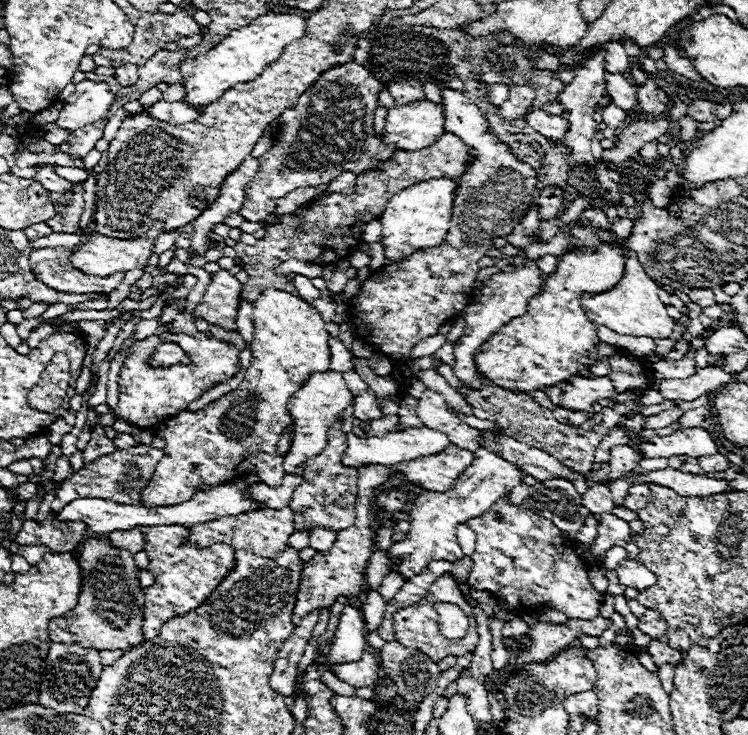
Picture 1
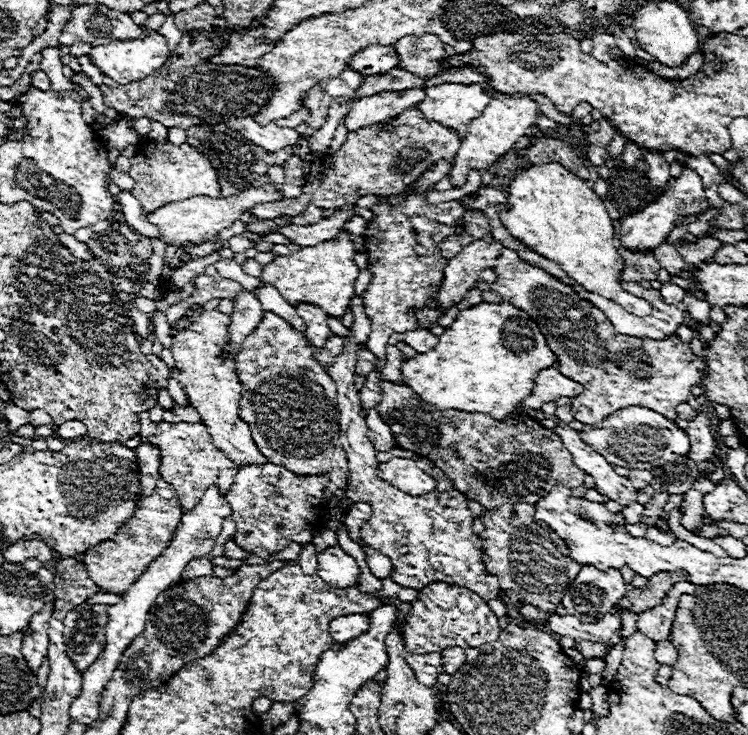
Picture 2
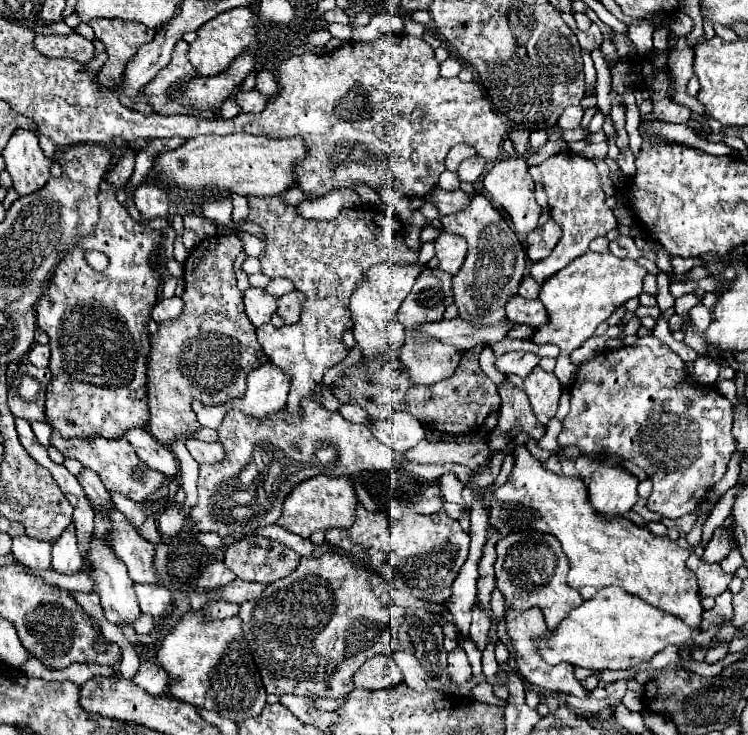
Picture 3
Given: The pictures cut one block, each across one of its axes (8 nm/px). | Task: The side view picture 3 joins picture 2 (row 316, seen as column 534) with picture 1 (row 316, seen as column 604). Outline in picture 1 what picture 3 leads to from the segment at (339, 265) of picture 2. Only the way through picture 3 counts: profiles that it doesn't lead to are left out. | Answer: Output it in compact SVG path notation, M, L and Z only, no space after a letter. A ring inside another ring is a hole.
M268 288L254 302L252 322L252 362L240 386L202 410L180 412L162 422L154 432L164 438L166 456L158 462L150 484L142 490L142 506L156 508L182 504L192 498L200 484L220 486L250 472L256 472L268 486L282 484L284 460L278 454L278 440L286 426L294 424L294 418L288 412L288 398L302 388L312 372L330 370L328 332L326 322L316 308L290 292Z

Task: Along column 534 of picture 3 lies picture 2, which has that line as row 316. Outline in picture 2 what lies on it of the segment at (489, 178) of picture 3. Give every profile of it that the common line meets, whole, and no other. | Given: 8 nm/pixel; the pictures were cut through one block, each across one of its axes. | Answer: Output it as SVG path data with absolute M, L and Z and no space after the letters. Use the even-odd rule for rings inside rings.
M200 308L190 310L186 316L198 316L198 318L192 324L192 328L174 336L172 354L176 360L176 368L180 370L178 382L188 392L190 406L196 408L202 424L206 424L210 436L214 440L214 446L222 448L222 452L226 452L226 456L230 456L230 460L234 460L240 466L242 464L266 464L266 458L258 452L258 448L250 436L248 424L238 416L242 388L240 388L240 382L236 376L236 362L232 358L222 362L218 356L222 350L222 344L226 342L226 328L230 324L230 316L220 314L216 310L202 312Z

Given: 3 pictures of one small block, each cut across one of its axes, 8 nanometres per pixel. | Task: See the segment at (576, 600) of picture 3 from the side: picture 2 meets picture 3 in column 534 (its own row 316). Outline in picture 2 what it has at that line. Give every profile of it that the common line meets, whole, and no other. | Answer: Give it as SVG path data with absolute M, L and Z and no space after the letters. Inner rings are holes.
M508 248L496 259L494 272L498 280L492 290L506 302L526 310L546 336L550 350L558 356L558 370L570 380L584 384L584 394L572 398L572 416L586 422L600 422L612 412L626 406L650 408L668 420L676 420L676 406L688 402L690 388L702 382L706 362L692 354L690 346L682 344L676 336L670 340L652 340L622 336L614 330L612 322L580 294L562 284L558 278L538 266L530 266Z

